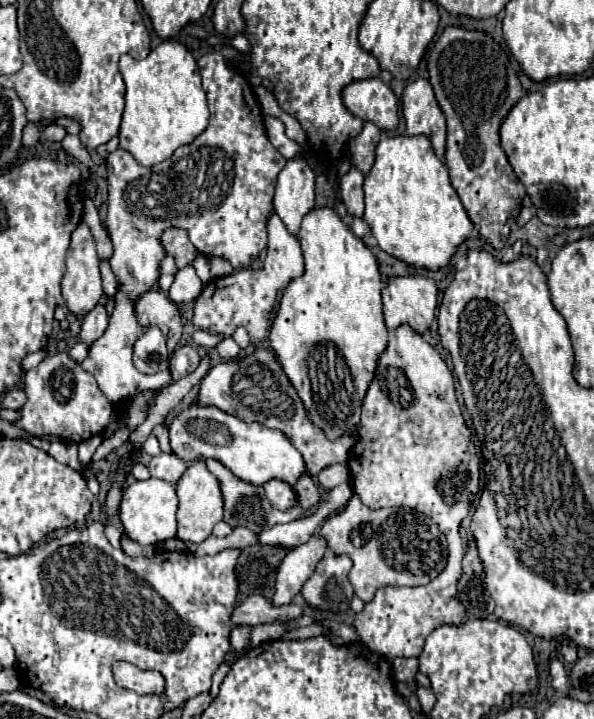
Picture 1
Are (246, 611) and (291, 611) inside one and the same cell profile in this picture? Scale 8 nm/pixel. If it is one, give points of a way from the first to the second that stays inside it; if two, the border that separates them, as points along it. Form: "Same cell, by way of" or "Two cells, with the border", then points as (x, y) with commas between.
Same cell, by way of (268, 614)

